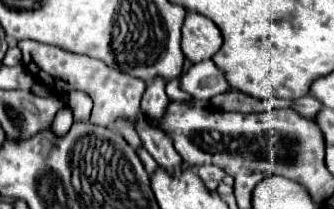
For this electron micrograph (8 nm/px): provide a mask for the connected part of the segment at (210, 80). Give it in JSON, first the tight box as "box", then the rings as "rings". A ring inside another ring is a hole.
{"box":[179,61,229,99],"rings":[[[199,61],[179,79],[181,89],[193,99],[211,99],[229,89],[225,75],[215,67],[213,61]]]}

